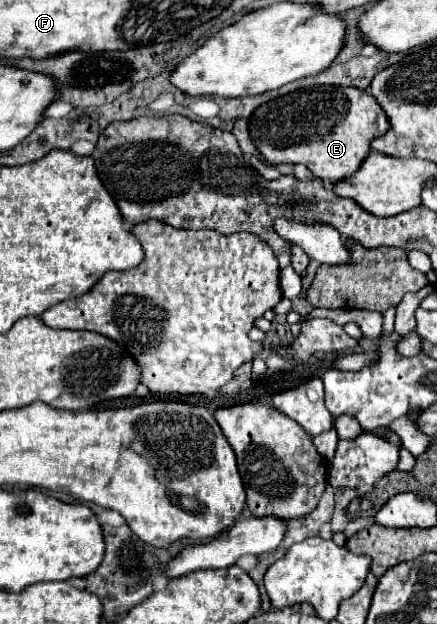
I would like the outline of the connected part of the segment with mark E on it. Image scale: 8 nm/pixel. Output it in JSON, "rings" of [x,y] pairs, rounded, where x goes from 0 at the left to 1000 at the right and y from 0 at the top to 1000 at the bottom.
{"rings":[[[719,136],[613,162],[572,188],[572,216],[618,264],[691,261],[719,284],[773,293],[824,271],[851,242],[851,223],[879,216],[892,197],[847,149],[819,139]]]}

